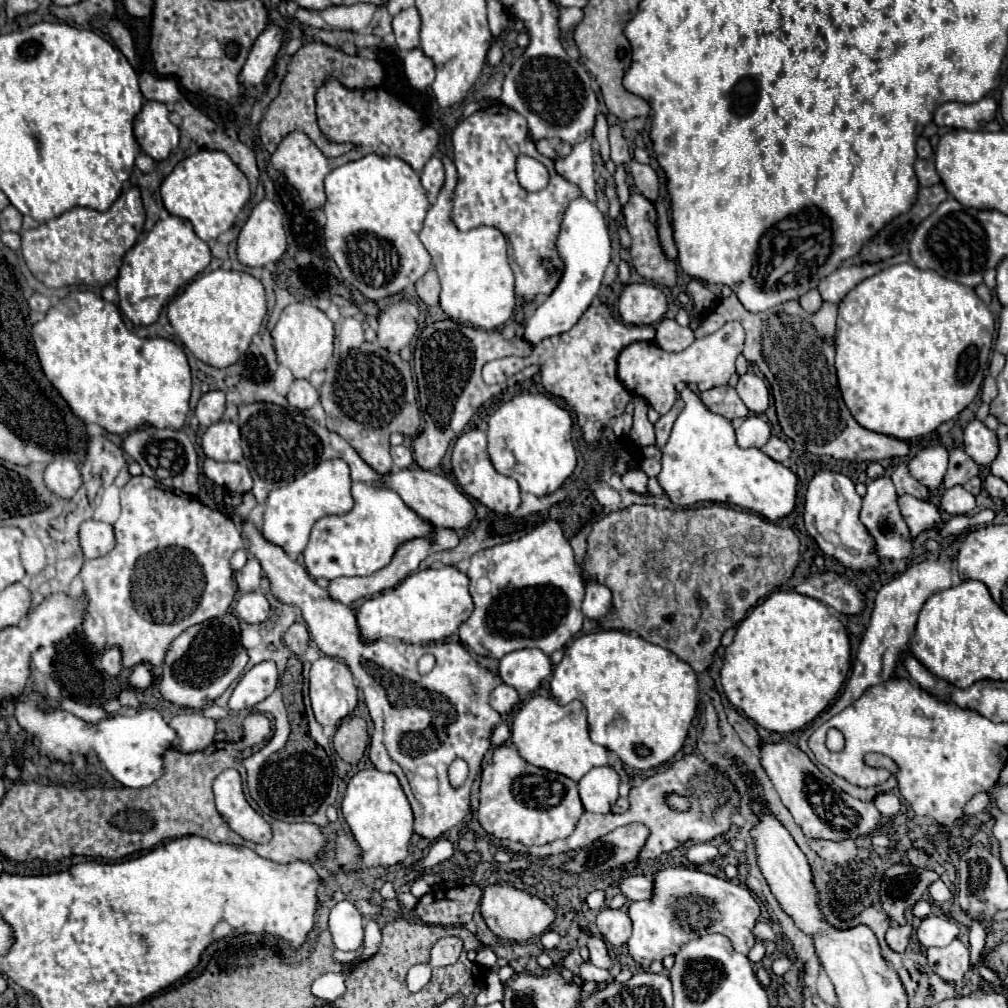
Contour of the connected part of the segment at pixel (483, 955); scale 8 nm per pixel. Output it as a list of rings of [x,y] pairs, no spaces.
[[[480,948],[476,952],[476,962],[482,966],[482,968],[492,968],[496,964],[496,954],[490,950],[490,948]]]

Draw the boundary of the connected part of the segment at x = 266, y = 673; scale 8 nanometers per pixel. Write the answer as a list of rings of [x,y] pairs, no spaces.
[[[272,660],[260,662],[254,668],[250,668],[240,682],[236,684],[232,696],[230,696],[230,710],[240,712],[240,710],[250,710],[264,698],[268,698],[278,684],[278,670]]]

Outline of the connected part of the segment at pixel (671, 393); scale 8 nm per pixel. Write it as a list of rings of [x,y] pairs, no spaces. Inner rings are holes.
[[[738,322],[724,324],[714,334],[694,340],[682,352],[666,352],[658,348],[654,342],[634,342],[626,346],[618,356],[618,378],[622,384],[636,396],[642,396],[650,402],[650,406],[662,416],[666,414],[676,400],[676,384],[678,382],[694,382],[700,392],[710,390],[714,386],[728,384],[730,376],[736,372],[736,356],[744,346],[744,328]]]

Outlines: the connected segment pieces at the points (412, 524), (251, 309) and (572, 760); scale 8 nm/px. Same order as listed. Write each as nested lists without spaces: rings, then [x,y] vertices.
[[[354,482],[352,496],[356,504],[348,514],[324,516],[312,526],[304,550],[304,566],[312,578],[334,580],[340,576],[370,576],[390,564],[400,544],[414,538],[434,540],[436,528],[410,510],[392,488]]]
[[[212,270],[206,274],[196,276],[170,304],[168,304],[168,320],[182,340],[182,344],[204,364],[210,364],[214,368],[226,368],[234,364],[242,354],[246,354],[250,340],[254,334],[260,332],[262,318],[266,316],[266,296],[264,286],[260,280],[256,280],[252,274],[246,272],[234,272],[234,270]]]
[[[532,696],[516,714],[512,722],[512,742],[518,748],[520,756],[532,766],[546,768],[558,774],[564,774],[572,780],[580,780],[590,768],[608,764],[608,750],[598,746],[588,736],[586,708],[580,700],[574,700],[566,706],[558,704],[554,698]]]

